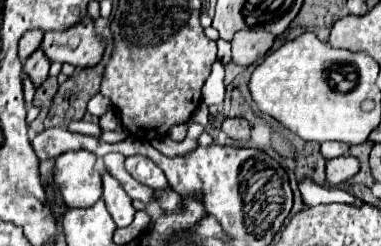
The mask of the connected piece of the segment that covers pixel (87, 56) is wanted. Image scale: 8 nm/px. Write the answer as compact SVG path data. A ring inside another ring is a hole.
M84 18L78 26L64 32L48 32L40 44L50 62L70 62L74 66L94 66L104 52L102 38L94 32L94 22Z

